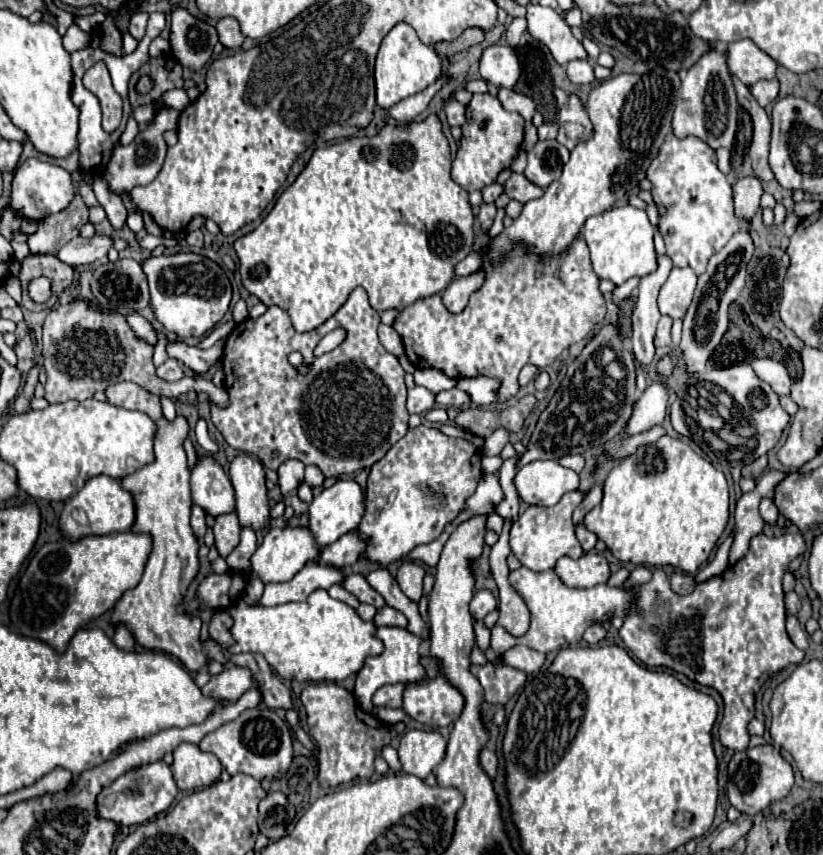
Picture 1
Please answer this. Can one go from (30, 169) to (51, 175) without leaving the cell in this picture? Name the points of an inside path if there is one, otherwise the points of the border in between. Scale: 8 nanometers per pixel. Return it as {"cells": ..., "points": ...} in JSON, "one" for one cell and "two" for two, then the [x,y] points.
{"cells":"one","points":[[51,179]]}

